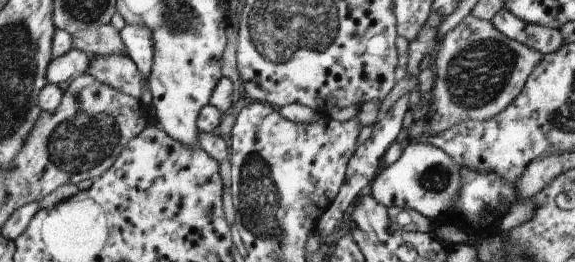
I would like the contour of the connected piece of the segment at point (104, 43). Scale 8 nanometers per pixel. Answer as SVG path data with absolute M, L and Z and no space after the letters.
M110 23L83 28L72 34L72 48L92 55L126 55L119 32L116 31Z

